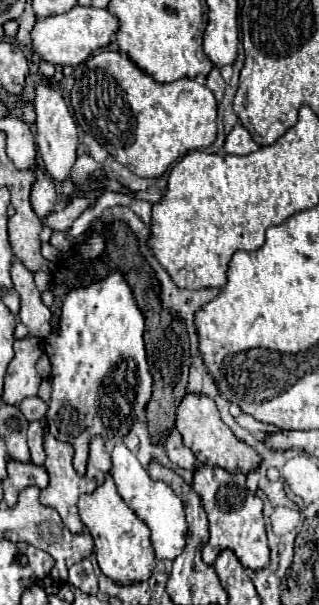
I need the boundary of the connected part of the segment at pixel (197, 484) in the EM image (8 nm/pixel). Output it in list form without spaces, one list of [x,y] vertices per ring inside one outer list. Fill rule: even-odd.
[[[201,465],[193,477],[193,491],[201,497],[201,505],[209,519],[209,533],[211,539],[203,547],[203,561],[213,565],[219,551],[231,549],[243,567],[259,571],[269,565],[269,547],[265,535],[265,521],[263,521],[263,503],[261,499],[245,487],[243,473],[229,473],[221,467]]]

